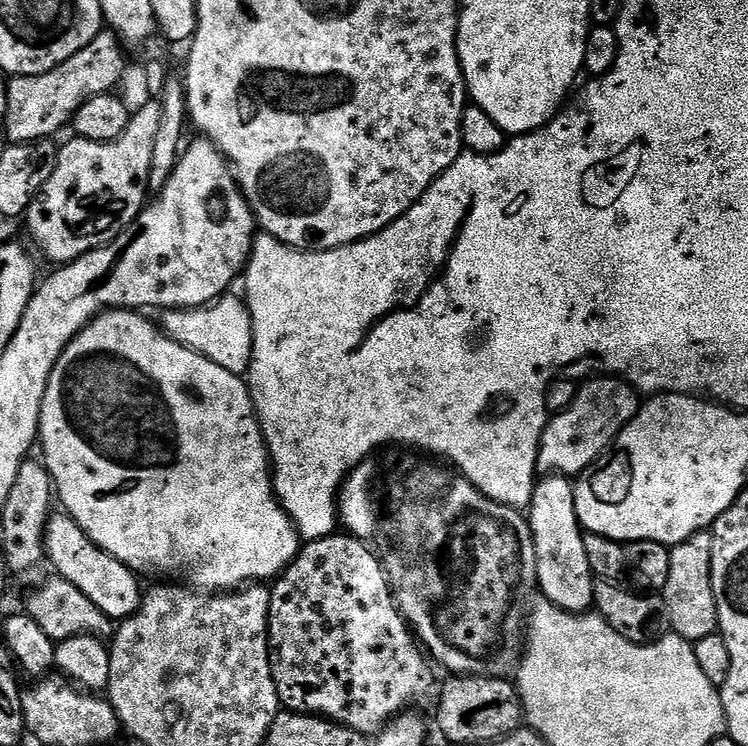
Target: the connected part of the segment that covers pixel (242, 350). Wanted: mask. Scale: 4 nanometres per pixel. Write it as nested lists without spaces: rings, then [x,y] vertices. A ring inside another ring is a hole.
[[[225,294],[201,308],[174,308],[163,313],[162,331],[174,342],[218,362],[222,370],[243,377],[252,361],[254,330],[247,303],[239,295]]]

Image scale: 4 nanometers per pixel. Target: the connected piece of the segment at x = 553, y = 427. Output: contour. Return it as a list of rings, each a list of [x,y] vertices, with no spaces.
[[[597,374],[585,379],[576,389],[574,402],[570,402],[566,411],[555,413],[544,428],[544,433],[540,439],[538,458],[536,459],[537,473],[559,474],[575,478],[580,473],[585,472],[595,460],[600,459],[611,448],[621,430],[640,413],[641,403],[641,393],[618,376]]]

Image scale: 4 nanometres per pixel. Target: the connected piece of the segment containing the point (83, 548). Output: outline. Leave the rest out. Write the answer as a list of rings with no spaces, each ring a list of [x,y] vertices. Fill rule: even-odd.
[[[67,514],[49,515],[48,525],[44,528],[44,551],[49,565],[53,564],[55,575],[66,582],[78,586],[98,610],[102,610],[113,622],[123,622],[139,612],[142,588],[136,585],[137,573],[133,572],[118,558],[103,552],[78,526],[78,522]]]

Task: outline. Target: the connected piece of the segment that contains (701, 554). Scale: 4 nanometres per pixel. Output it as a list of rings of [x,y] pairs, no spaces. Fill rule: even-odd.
[[[705,530],[696,532],[686,542],[675,545],[670,551],[670,578],[662,589],[662,612],[668,615],[668,624],[675,635],[695,642],[717,635],[720,619],[712,585],[712,534]]]

